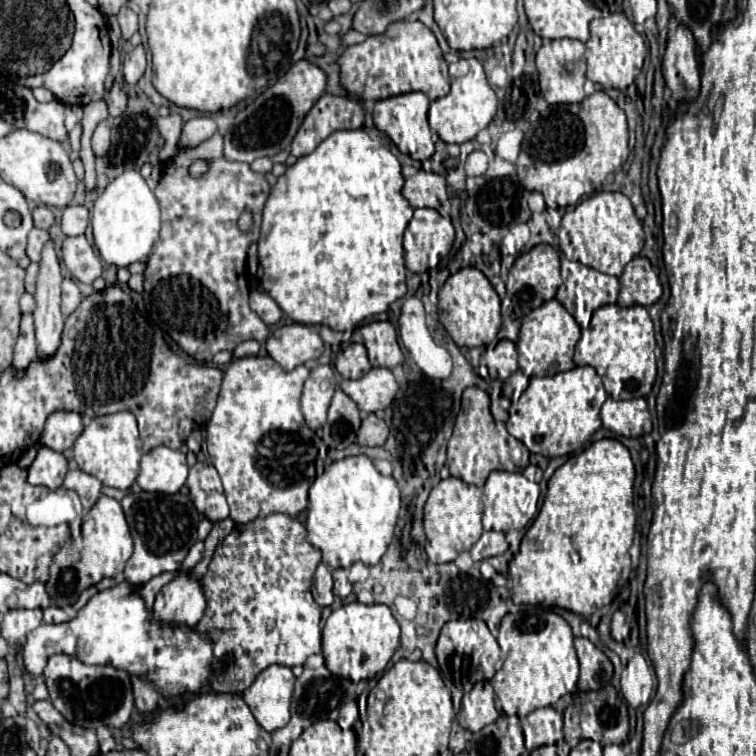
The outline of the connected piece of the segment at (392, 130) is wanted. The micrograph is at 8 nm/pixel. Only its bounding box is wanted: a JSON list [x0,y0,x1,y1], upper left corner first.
[373,91,435,161]

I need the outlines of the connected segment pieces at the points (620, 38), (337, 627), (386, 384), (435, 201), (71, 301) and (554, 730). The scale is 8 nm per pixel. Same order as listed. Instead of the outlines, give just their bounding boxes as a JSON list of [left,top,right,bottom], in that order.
[[587,12,647,89],[321,601,399,683],[341,367,399,413],[403,171,447,209],[61,279,81,313],[523,706,563,751]]

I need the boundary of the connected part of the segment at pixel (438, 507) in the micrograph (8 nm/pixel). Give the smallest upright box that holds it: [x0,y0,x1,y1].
[423,477,485,565]

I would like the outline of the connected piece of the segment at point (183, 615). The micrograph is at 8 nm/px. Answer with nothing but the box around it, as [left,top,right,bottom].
[153,571,207,627]

